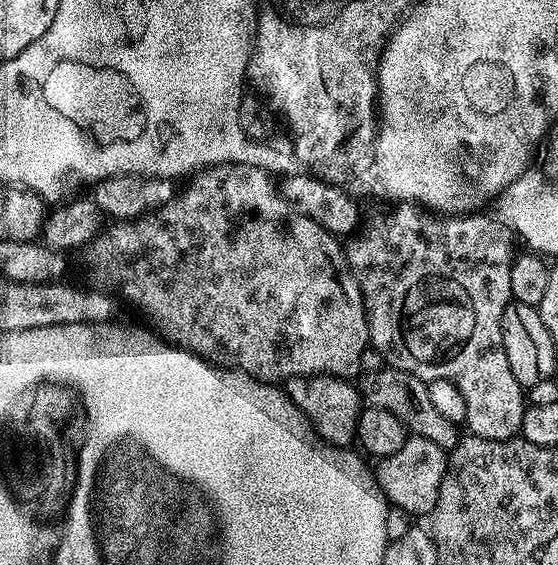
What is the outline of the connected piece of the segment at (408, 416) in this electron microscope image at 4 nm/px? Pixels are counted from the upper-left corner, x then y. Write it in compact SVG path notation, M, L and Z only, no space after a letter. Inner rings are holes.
M384 368L366 373L359 382L359 393L365 406L383 408L383 412L391 412L404 424L410 435L431 440L431 444L439 444L447 452L452 452L459 441L458 423L447 420L431 404L427 396L427 383L423 378L416 378L402 370ZM365 378L365 379L364 379ZM362 381L362 382L361 382Z

